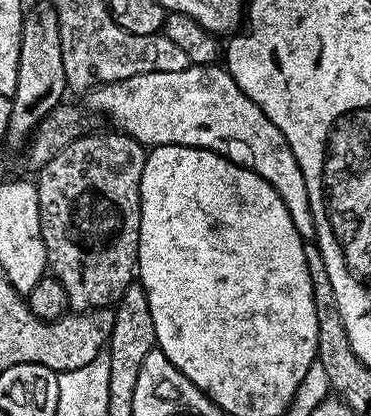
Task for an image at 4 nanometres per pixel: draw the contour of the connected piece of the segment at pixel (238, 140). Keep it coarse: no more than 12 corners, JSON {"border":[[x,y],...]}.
{"border":[[222,65],[96,86],[86,105],[145,148],[257,172],[314,239],[285,136]]}

